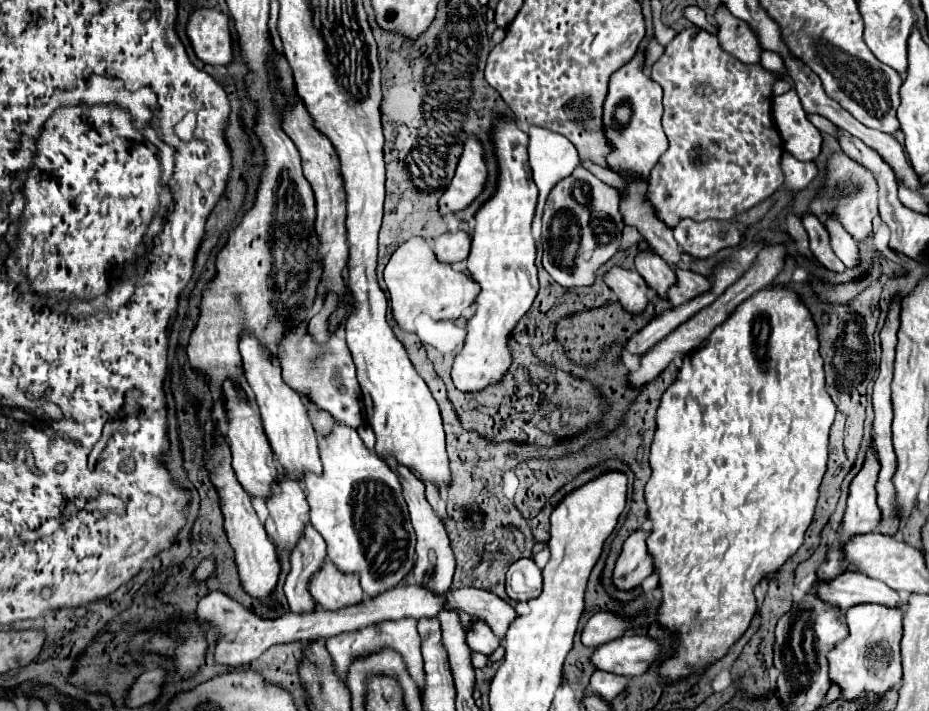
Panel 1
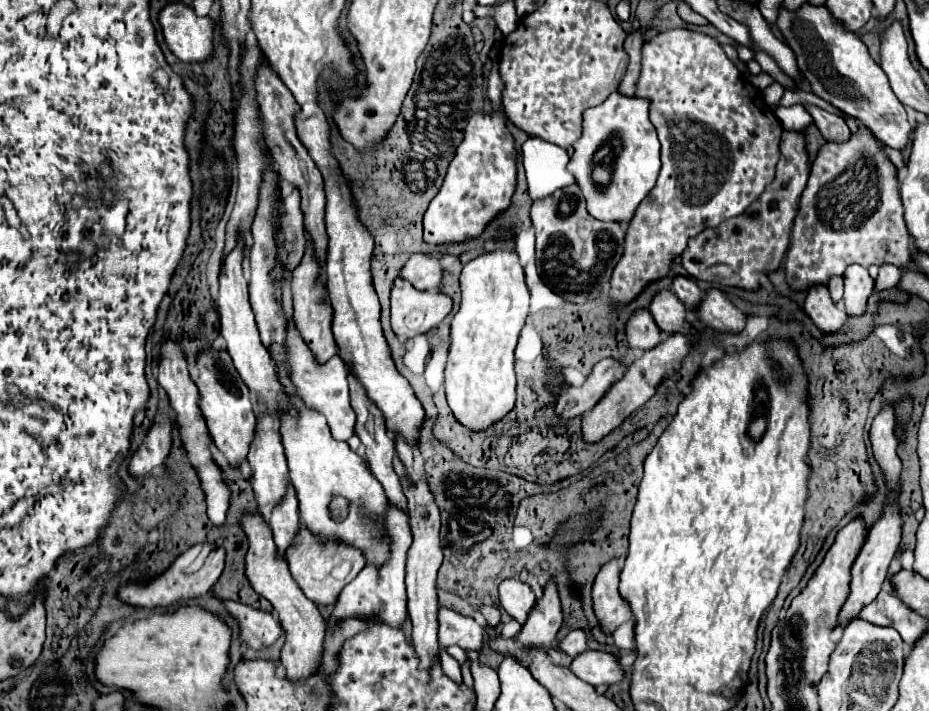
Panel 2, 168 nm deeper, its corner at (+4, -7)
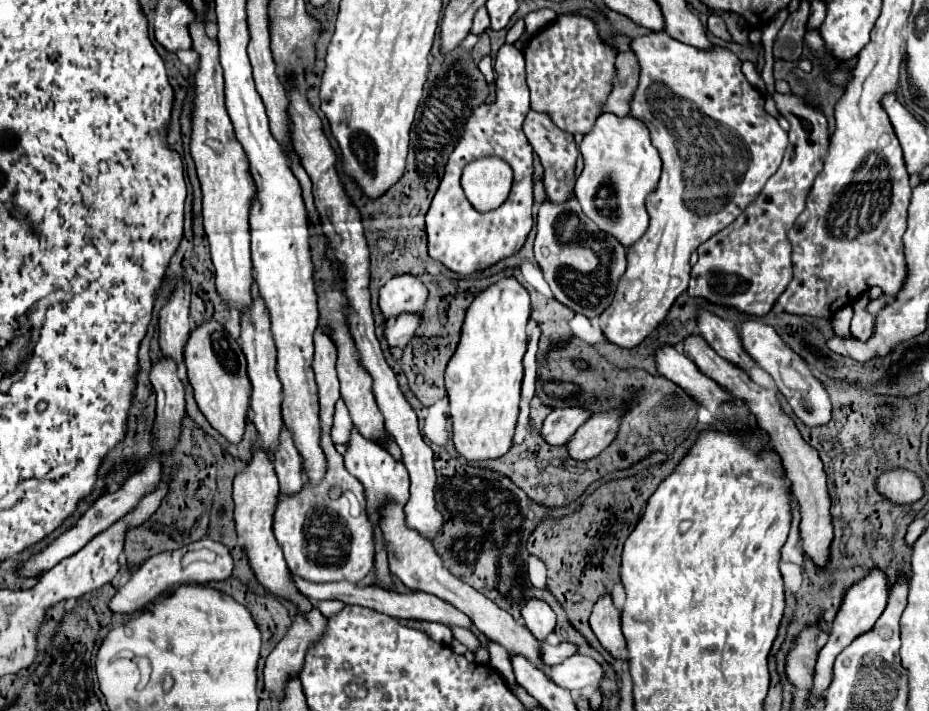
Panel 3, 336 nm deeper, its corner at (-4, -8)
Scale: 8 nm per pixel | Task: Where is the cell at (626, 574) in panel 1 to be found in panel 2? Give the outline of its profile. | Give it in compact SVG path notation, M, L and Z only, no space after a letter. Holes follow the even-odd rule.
M614 558L602 566L594 580L592 598L594 598L594 612L606 632L614 632L622 622L632 618L632 610L624 598L620 598L618 580L622 570L624 558Z

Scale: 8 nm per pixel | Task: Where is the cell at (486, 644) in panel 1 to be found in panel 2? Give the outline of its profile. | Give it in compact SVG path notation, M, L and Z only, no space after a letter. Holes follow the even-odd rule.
M440 608L438 622L440 622L438 640L444 648L460 646L462 650L474 652L480 652L484 648L484 628L474 618L462 616L448 608Z

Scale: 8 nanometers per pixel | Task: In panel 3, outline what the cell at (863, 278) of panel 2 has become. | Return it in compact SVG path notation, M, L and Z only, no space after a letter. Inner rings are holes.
M860 295L854 301L854 317L852 317L850 331L852 331L852 337L858 341L866 341L874 331L874 317L866 311L866 305L868 305L866 295Z

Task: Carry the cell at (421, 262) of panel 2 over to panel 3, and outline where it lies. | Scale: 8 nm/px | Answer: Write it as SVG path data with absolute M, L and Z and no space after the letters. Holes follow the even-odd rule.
M400 275L390 279L378 297L380 311L386 321L396 319L402 313L420 313L426 305L428 289L414 275Z

